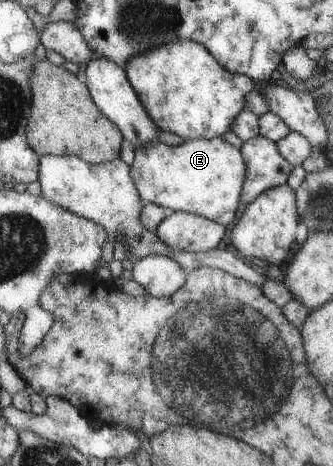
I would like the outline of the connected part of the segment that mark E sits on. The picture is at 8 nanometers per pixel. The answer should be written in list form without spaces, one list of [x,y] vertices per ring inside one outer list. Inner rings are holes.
[[[221,136],[191,139],[176,146],[157,140],[134,150],[130,174],[141,202],[173,211],[193,213],[227,226],[235,218],[237,202],[246,176],[246,164],[239,149]]]

